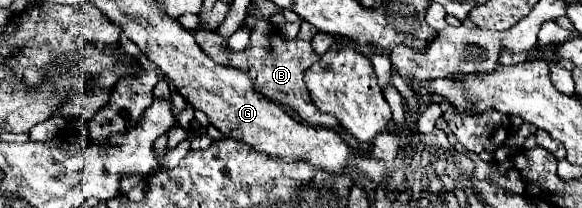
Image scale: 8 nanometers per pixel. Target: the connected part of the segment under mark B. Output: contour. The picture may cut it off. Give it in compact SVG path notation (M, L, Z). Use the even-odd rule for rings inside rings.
M246 16L244 24L250 26L252 40L250 40L248 48L242 50L242 52L230 52L224 38L220 38L216 32L206 32L206 30L196 34L198 44L216 62L226 64L226 66L236 66L242 72L246 72L257 91L270 100L294 110L306 124L314 124L314 126L322 126L322 128L336 128L338 120L334 120L334 116L322 116L322 112L318 112L318 108L314 108L314 104L310 100L310 94L306 92L306 86L304 86L304 80L302 80L304 70L320 60L320 56L312 50L310 42L304 42L304 40L298 40L298 38L286 42L286 40L280 38L280 34L274 30L274 26L268 20L262 20L262 18Z

